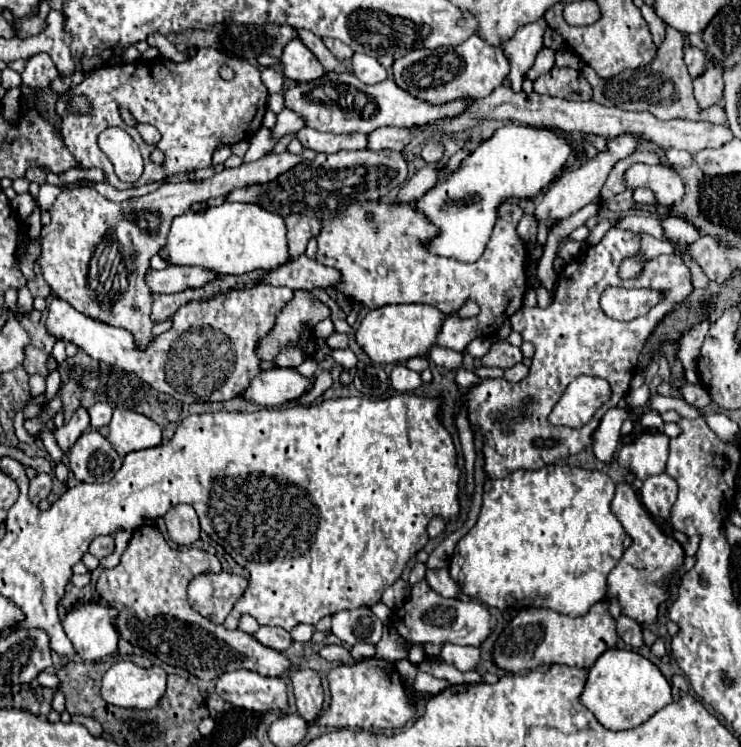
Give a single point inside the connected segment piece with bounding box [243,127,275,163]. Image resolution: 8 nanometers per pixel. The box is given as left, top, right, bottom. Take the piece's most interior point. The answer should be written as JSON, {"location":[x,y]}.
{"location":[261,142]}

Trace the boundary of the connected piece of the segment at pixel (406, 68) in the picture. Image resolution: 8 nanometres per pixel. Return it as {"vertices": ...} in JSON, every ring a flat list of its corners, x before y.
{"vertices":[[471,35,457,47,415,49,393,63,393,81,403,91,431,105,451,103,455,99,481,99,497,89,509,73,509,61,503,49,487,45,479,35]]}

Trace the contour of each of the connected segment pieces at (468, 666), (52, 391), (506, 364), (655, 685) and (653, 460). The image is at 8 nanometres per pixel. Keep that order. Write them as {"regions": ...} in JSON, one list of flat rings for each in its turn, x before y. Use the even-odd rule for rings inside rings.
{"regions":[[[443,643,437,659,455,665,459,671,471,671,471,669,475,669,475,665,479,661,479,649,477,647,465,647,465,645,453,645,453,643]],[[55,369,55,371,53,371,53,373,48,376,48,379,46,379,46,400,53,398,57,394,60,389,60,383,61,379,59,375,59,370]],[[499,339,499,341,493,341,491,343,491,349,483,355,481,361,483,361,485,367,509,369,515,363,519,363,521,359,523,359,523,355,521,355,521,349,519,347,513,347,505,339]],[[617,647,607,649,593,663,579,699,599,719,601,725,613,731,637,727,673,701,669,681,649,659]],[[643,433,637,441,623,445,619,465,627,467,635,477,645,481,665,471,669,457,669,437,665,433]]]}

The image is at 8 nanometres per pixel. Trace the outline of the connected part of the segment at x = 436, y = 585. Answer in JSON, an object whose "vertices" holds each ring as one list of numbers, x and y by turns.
{"vertices":[[427,569,425,573,425,581,429,583,429,587,443,595,443,597,457,597,459,595,459,585,449,577,447,569]]}

